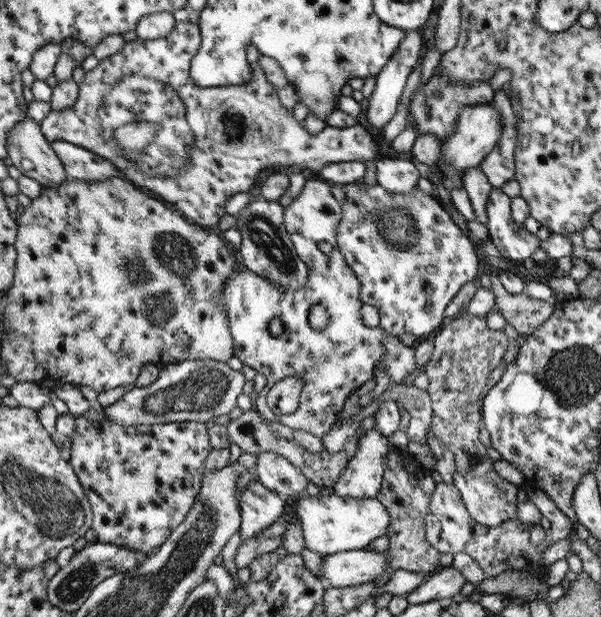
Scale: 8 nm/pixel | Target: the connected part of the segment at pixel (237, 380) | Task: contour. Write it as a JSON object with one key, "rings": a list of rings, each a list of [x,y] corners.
{"rings":[[[176,361],[162,366],[158,378],[150,386],[134,387],[114,404],[102,409],[112,423],[124,426],[168,424],[184,420],[206,423],[214,416],[224,420],[237,407],[237,398],[242,394],[246,381],[240,368],[232,366],[230,362]]]}

